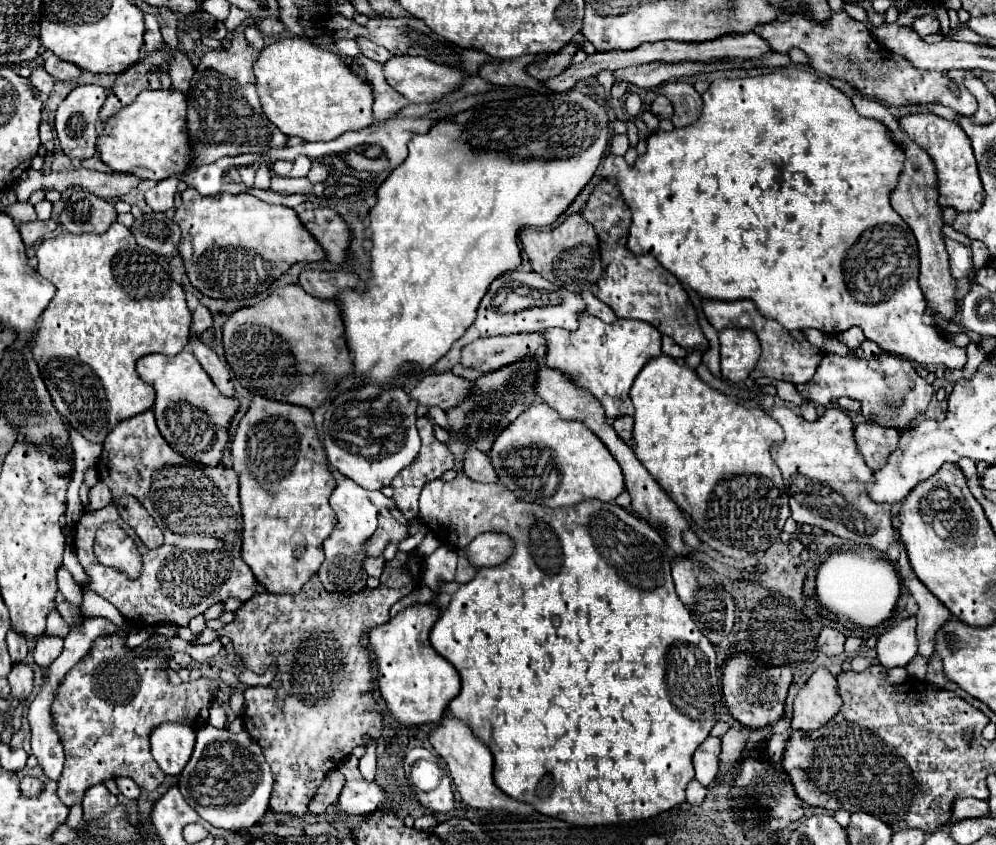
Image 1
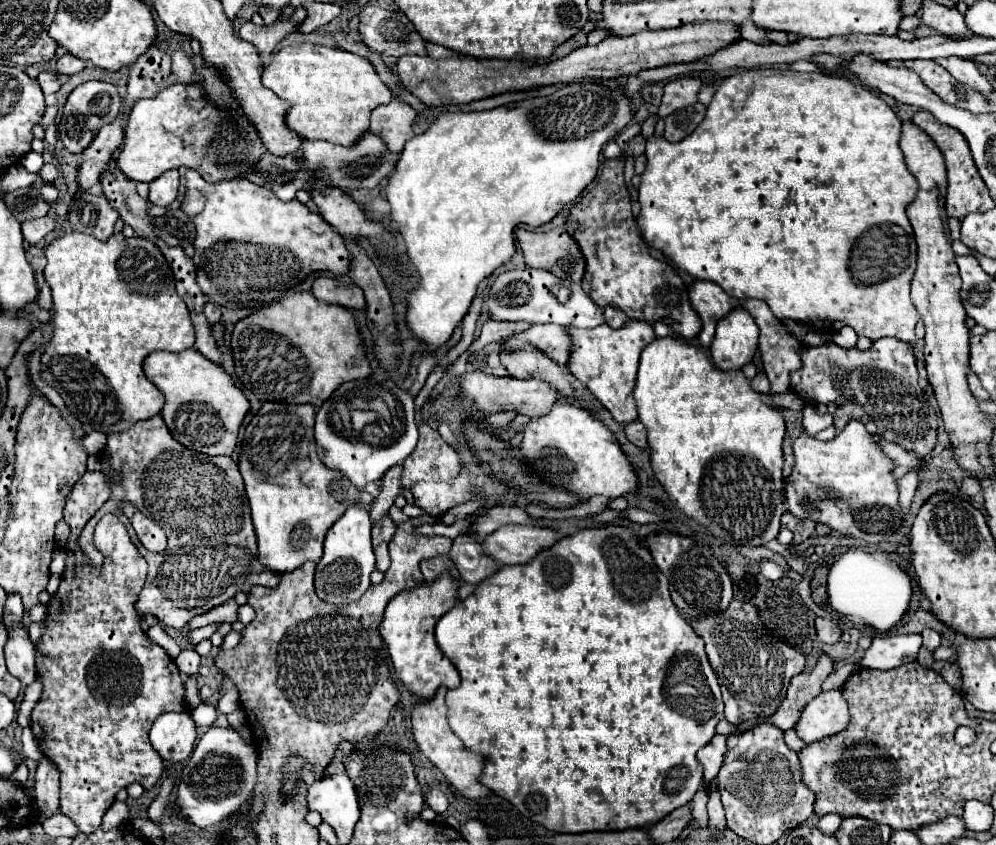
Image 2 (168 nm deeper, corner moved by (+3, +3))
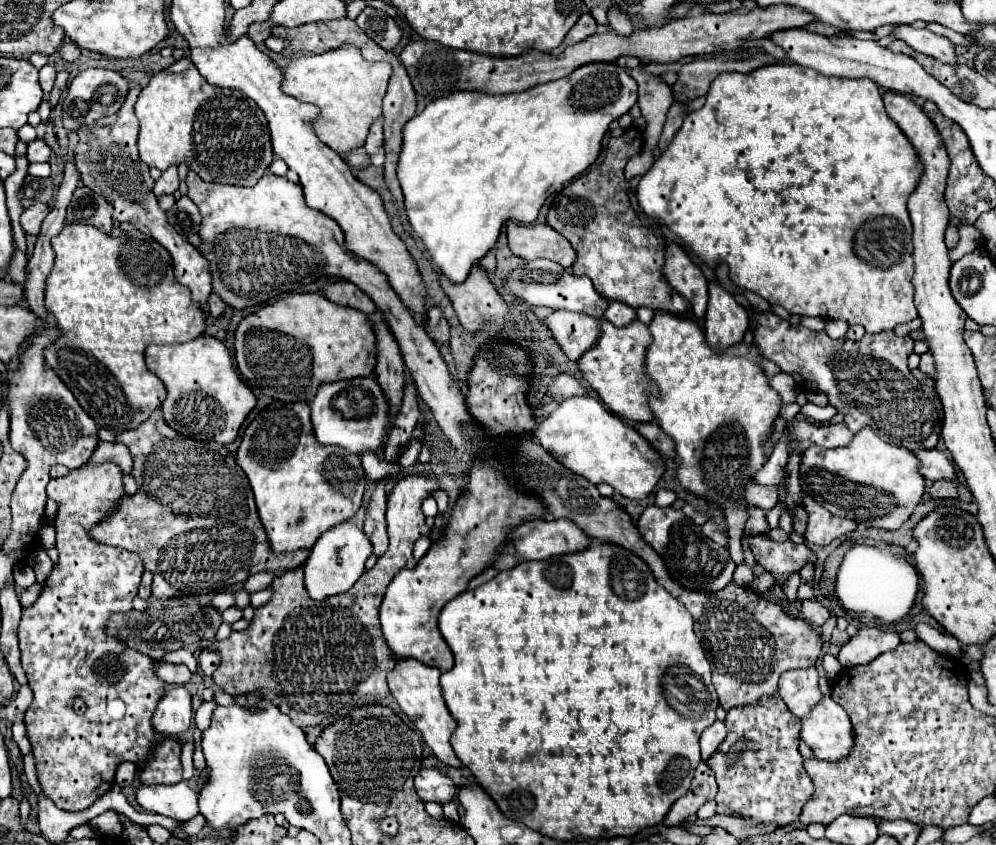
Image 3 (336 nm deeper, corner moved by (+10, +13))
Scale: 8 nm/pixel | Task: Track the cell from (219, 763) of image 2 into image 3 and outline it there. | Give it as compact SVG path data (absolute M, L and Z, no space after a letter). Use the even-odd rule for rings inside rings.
M186 780L172 786L140 786L136 788L136 802L146 812L186 822L198 814L198 792L202 786L204 780L200 780L198 790L192 790Z

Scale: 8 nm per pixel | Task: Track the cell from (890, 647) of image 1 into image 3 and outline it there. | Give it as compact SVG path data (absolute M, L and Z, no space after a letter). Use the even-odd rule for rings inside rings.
M860 628L856 636L852 636L840 650L838 662L844 668L862 666L878 658L880 654L894 650L900 644L900 636L896 632L886 632L880 628Z

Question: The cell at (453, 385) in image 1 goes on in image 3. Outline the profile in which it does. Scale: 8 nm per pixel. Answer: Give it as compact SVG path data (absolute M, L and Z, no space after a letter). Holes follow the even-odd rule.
M560 374L554 384L550 386L550 394L556 402L562 402L566 398L572 398L572 396L584 396L586 394L586 386L580 384L574 376L570 374Z

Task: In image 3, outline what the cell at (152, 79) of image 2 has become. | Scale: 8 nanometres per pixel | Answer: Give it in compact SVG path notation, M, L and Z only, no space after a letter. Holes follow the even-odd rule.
M130 88L130 94L126 98L126 104L120 108L118 114L110 118L101 118L94 125L84 125L78 128L78 144L74 148L74 162L78 168L78 174L90 190L96 194L108 198L108 202L114 206L114 220L116 222L132 222L140 232L156 238L174 258L174 274L176 280L192 290L192 300L206 308L206 300L212 292L212 276L210 276L210 266L202 258L202 254L186 242L184 236L180 236L168 222L168 216L164 210L158 206L158 198L152 194L154 180L150 176L150 168L140 162L138 156L138 118L134 116L134 102L138 98L140 90ZM86 130L90 132L86 134Z

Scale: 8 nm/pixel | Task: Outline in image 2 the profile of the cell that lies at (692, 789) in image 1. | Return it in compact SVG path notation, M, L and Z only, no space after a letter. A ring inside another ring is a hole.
M701 788L695 792L693 800L689 802L691 806L691 814L695 816L695 820L699 820L699 824L707 824L707 788Z

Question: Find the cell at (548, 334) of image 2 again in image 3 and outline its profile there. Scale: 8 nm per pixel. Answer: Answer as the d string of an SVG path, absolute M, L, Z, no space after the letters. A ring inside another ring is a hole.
M556 310L546 318L556 342L570 360L578 360L600 338L600 320L588 314Z

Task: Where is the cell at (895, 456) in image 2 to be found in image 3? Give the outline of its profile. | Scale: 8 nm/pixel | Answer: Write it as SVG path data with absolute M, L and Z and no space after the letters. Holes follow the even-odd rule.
M918 450L914 452L922 466L920 466L920 472L924 474L926 480L958 480L958 472L952 464L952 460L944 454L944 452L938 452L938 450Z

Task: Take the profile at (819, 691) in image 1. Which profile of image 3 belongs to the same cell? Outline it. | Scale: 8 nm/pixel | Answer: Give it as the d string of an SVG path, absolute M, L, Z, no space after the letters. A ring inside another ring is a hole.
M824 698L820 706L802 720L802 740L818 760L838 762L846 758L854 744L848 714L832 698Z

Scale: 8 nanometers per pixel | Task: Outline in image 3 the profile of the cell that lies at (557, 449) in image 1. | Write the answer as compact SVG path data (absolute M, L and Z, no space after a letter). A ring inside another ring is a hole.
M576 396L560 402L552 416L538 424L534 438L568 470L584 476L592 484L608 482L626 498L646 498L660 480L660 454L634 430L634 426L622 422L596 398Z

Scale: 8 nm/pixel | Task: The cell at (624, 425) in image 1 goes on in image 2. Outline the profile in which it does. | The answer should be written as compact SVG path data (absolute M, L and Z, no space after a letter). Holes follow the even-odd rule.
M639 420L629 422L629 424L625 426L625 436L627 436L627 438L629 438L629 442L633 442L635 446L639 446L639 448L647 448L645 428L643 428L643 424L641 424Z

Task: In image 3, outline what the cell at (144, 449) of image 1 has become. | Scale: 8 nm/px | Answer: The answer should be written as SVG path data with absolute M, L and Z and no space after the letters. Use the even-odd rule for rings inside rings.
M160 408L154 410L148 422L144 422L140 428L118 432L116 438L130 448L130 454L134 458L132 476L138 482L138 492L134 496L124 496L120 500L120 506L104 522L92 528L90 536L100 544L130 548L132 552L140 554L144 568L154 574L152 594L156 598L162 600L172 596L182 598L192 594L210 594L246 582L252 574L284 574L306 562L310 554L308 550L284 554L272 552L258 510L254 506L250 482L226 446L180 436L164 422Z

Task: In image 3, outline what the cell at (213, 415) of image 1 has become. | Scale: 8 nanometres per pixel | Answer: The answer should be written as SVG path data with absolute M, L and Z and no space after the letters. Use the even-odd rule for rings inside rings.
M200 336L186 344L152 344L146 348L146 364L150 372L154 372L166 386L168 396L162 404L164 420L176 432L196 438L196 440L214 440L220 444L230 444L238 438L240 426L244 424L246 416L256 406L254 392L240 380L240 374L230 358L230 350L212 336Z

